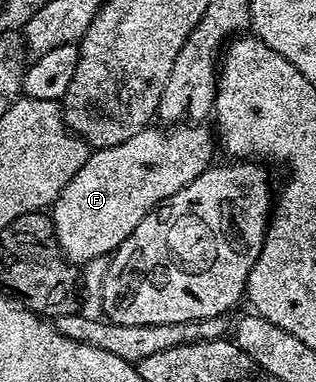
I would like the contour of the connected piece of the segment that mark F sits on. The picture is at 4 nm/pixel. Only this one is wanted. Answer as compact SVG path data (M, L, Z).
M179 124L176 125L174 128L159 128L163 130L155 130L156 128L148 128L146 130L142 130L141 132L137 132L137 136L129 136L129 140L125 140L124 142L122 142L121 144L117 144L116 146L105 146L102 148L92 149L90 153L88 153L87 159L85 160L85 164L77 172L77 176L73 176L73 180L69 180L69 184L65 184L65 188L63 189L63 191L61 191L60 194L57 195L57 197L55 197L55 201L49 210L49 217L52 224L55 226L55 235L57 236L57 240L59 241L59 246L61 249L63 249L63 254L65 257L67 257L68 262L72 264L84 264L89 260L93 260L94 257L108 257L114 254L115 249L117 249L117 247L119 247L119 245L122 244L123 241L131 235L131 233L133 232L133 228L137 228L137 224L140 222L142 218L146 216L148 212L155 209L155 207L158 206L159 203L163 202L169 196L173 196L177 192L181 192L181 188L185 188L193 180L197 180L197 176L201 176L204 172L206 172L206 170L208 170L208 168L212 165L213 159L211 159L211 153L214 152L216 143L213 141L213 138L212 138L213 143L211 143L210 136L207 135L206 132L202 130L203 128L204 127L199 124Z

